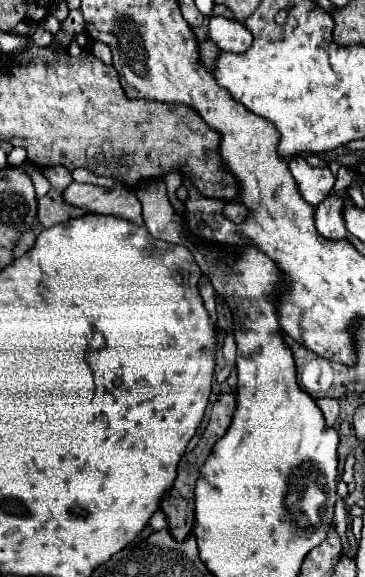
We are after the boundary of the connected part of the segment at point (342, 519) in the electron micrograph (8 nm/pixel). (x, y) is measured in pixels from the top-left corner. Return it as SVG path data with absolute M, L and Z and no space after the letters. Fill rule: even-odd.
M344 499L336 501L336 529L342 537L342 547L348 547L348 539L346 539L346 525L348 525L348 515L346 515L346 507L344 507Z

